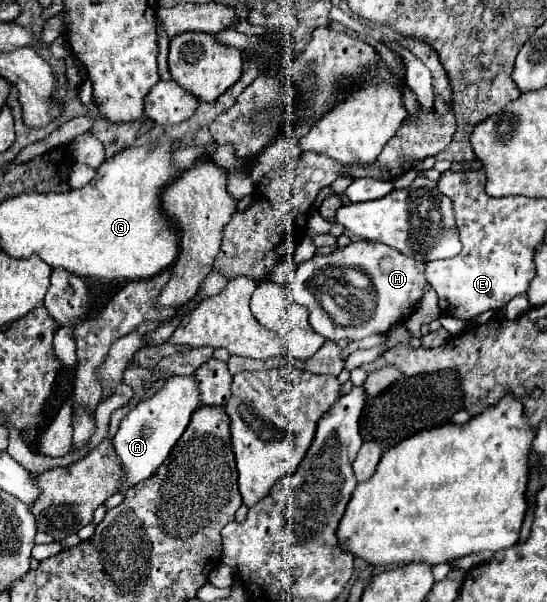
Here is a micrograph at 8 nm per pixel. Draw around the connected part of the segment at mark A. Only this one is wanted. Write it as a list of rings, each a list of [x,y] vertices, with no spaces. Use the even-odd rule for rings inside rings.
[[[172,376],[164,380],[164,386],[148,400],[142,400],[136,408],[132,408],[114,436],[114,450],[118,458],[118,466],[122,470],[120,488],[132,488],[138,482],[150,478],[156,468],[168,458],[170,450],[186,430],[192,412],[200,406],[198,390],[194,376]]]

